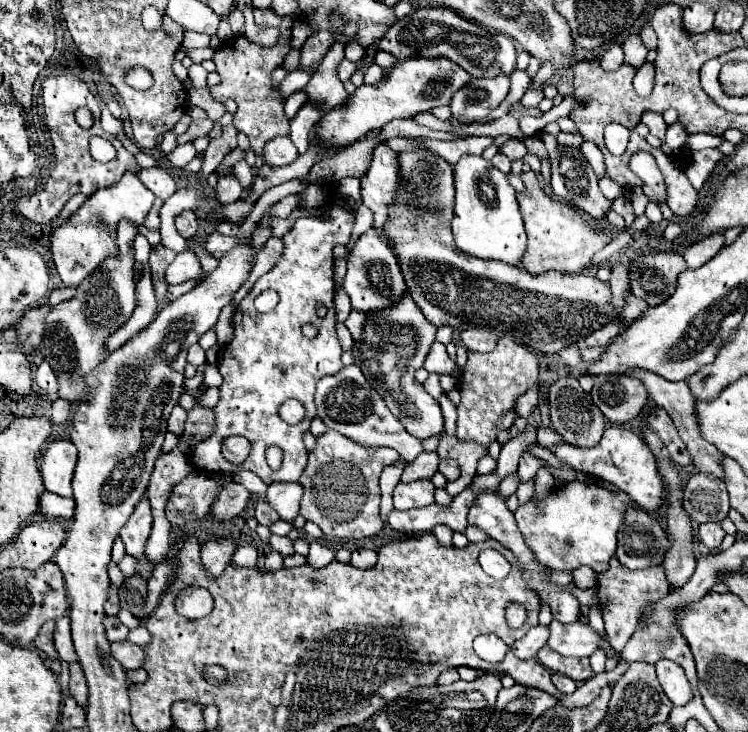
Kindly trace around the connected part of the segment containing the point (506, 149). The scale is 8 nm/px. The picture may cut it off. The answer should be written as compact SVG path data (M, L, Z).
M511 139L511 141L503 143L503 145L499 147L499 151L501 151L501 153L505 153L511 161L523 159L523 157L527 155L527 149L525 149L525 145L523 145L519 139Z

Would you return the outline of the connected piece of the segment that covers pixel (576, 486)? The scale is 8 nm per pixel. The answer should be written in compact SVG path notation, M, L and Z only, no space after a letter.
M571 481L557 485L551 491L551 497L543 501L543 509L535 509L533 501L521 505L515 511L515 521L527 547L547 569L575 571L577 567L587 565L595 573L603 573L609 569L609 559L615 555L617 533L629 507L641 509L623 491L607 491L595 483Z

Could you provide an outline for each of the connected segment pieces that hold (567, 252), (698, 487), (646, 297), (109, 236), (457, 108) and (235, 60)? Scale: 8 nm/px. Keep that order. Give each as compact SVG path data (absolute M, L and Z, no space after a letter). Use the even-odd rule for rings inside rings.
M523 173L521 179L525 183L525 193L521 193L517 199L529 237L527 253L523 255L523 267L533 275L547 271L569 275L583 273L591 265L591 257L607 243L611 243L617 237L617 231L613 231L609 225L599 227L595 221L583 219L577 209L547 195L535 173Z
M695 473L685 485L683 505L697 523L721 523L729 513L729 495L721 479Z
M677 251L635 255L631 259L631 293L647 305L661 305L677 289L677 275L687 269Z
M125 173L117 185L111 189L101 189L91 195L61 227L57 227L51 235L51 253L61 281L67 287L77 287L87 275L93 275L107 257L117 257L119 249L115 243L115 229L121 219L127 219L137 225L140 233L149 236L149 230L143 221L153 207L155 195L141 183L141 179L133 173Z
M497 75L493 79L473 79L467 87L455 93L451 101L451 113L463 123L471 123L487 117L509 93L509 75Z
M255 9L255 23L257 25L273 25L281 29L279 43L271 49L263 49L255 43L249 43L245 37L233 37L225 41L213 61L217 65L217 73L221 77L221 83L211 87L211 97L215 101L225 101L233 99L239 109L235 113L235 127L245 133L251 141L251 149L255 155L263 155L263 147L267 141L271 141L277 135L287 135L289 133L289 121L283 115L283 101L277 95L277 87L271 87L271 71L283 65L285 55L289 53L289 37L291 37L291 17L279 17L271 9Z

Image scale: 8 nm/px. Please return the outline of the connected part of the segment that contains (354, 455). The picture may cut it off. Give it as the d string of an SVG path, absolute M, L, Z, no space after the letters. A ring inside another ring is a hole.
M327 431L309 453L309 463L299 479L303 487L301 515L321 527L325 535L341 539L365 539L377 535L385 523L379 519L379 475L385 467L399 463L395 449L363 449L347 437Z

